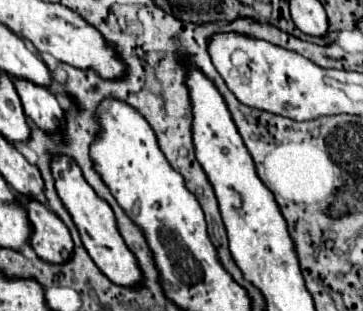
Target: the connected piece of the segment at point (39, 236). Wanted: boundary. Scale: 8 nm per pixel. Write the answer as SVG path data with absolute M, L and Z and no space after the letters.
M27 200L23 208L27 210L27 218L31 224L29 246L33 248L33 252L41 260L53 264L69 260L73 252L73 240L59 216L39 200Z

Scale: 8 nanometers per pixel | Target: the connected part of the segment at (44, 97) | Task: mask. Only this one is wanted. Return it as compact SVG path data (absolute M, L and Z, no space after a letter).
M15 80L25 114L43 130L55 132L63 124L63 110L49 88L39 88L29 80Z

